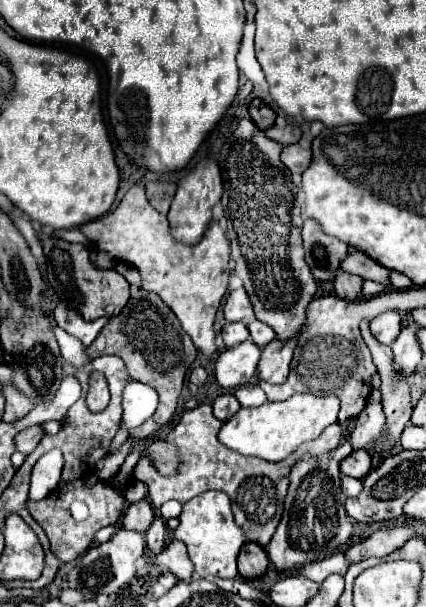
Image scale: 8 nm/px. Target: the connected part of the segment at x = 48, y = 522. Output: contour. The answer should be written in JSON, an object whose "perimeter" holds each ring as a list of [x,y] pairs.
{"perimeter":[[[82,475],[74,481],[62,481],[48,497],[40,501],[30,499],[26,503],[34,521],[46,531],[52,553],[64,563],[78,559],[90,547],[94,533],[102,527],[118,523],[124,511],[124,497],[120,493],[114,493],[114,489],[104,481],[86,485],[86,479],[88,475]]]}

